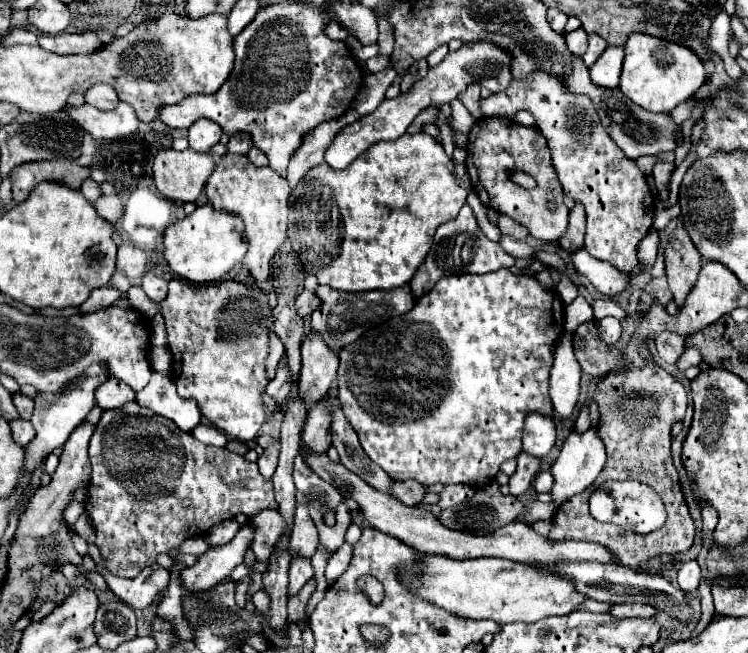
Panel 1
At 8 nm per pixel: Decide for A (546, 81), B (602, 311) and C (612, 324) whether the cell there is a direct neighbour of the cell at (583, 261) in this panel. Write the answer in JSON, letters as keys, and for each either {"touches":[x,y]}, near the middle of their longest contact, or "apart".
{"A":{"touches":[605,260]},"B":{"touches":[607,297]},"C":"apart"}

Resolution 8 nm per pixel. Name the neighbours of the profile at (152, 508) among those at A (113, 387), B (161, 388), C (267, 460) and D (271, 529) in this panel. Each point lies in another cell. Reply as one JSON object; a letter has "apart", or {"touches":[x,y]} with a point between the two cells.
{"A":{"touches":[119,406]},"B":{"touches":[162,416]},"C":{"touches":[260,472]},"D":{"touches":[262,509]}}

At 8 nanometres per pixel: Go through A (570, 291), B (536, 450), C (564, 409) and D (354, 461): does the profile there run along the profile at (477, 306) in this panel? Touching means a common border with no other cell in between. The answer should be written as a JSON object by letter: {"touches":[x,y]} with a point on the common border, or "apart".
{"A":{"touches":[558,296]},"B":{"touches":[524,424]},"C":{"touches":[549,375]},"D":{"touches":[362,446]}}

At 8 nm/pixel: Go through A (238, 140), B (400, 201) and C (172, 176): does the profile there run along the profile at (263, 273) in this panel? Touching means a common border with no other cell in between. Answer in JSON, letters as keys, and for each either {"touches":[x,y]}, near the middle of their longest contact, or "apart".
{"A":{"touches":[237,153]},"B":{"touches":[287,216]},"C":{"touches":[210,176]}}

